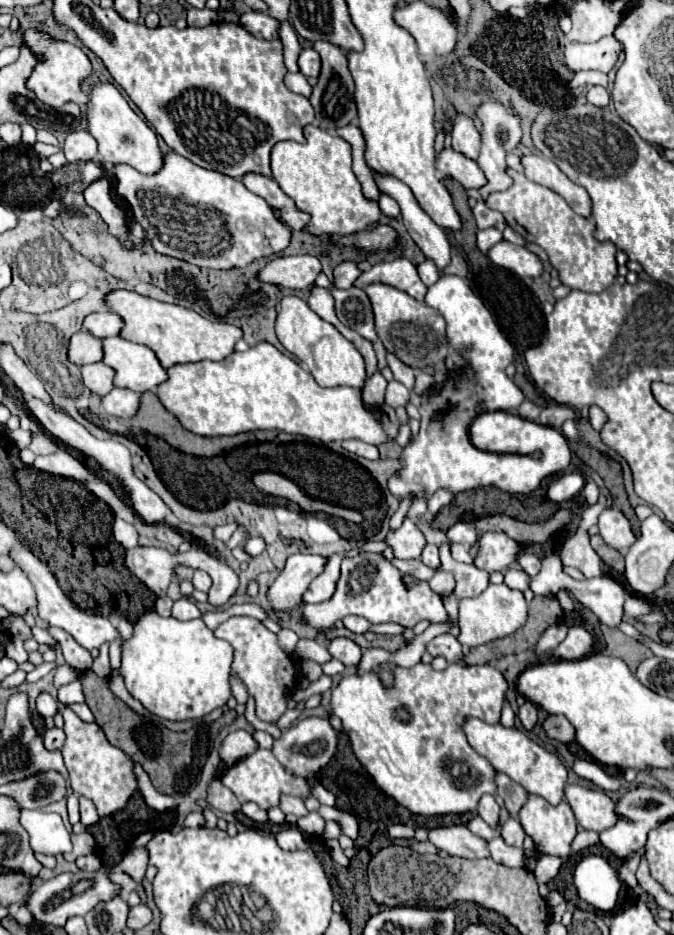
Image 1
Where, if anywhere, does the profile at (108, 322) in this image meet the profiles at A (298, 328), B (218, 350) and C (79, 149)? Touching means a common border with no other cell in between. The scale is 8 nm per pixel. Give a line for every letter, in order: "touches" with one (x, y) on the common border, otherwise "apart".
A: apart
B: touches (116, 315)
C: apart

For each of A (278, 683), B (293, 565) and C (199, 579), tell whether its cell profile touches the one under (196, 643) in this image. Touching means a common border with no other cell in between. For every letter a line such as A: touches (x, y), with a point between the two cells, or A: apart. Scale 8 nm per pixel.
A: touches (230, 645)
B: apart
C: apart

